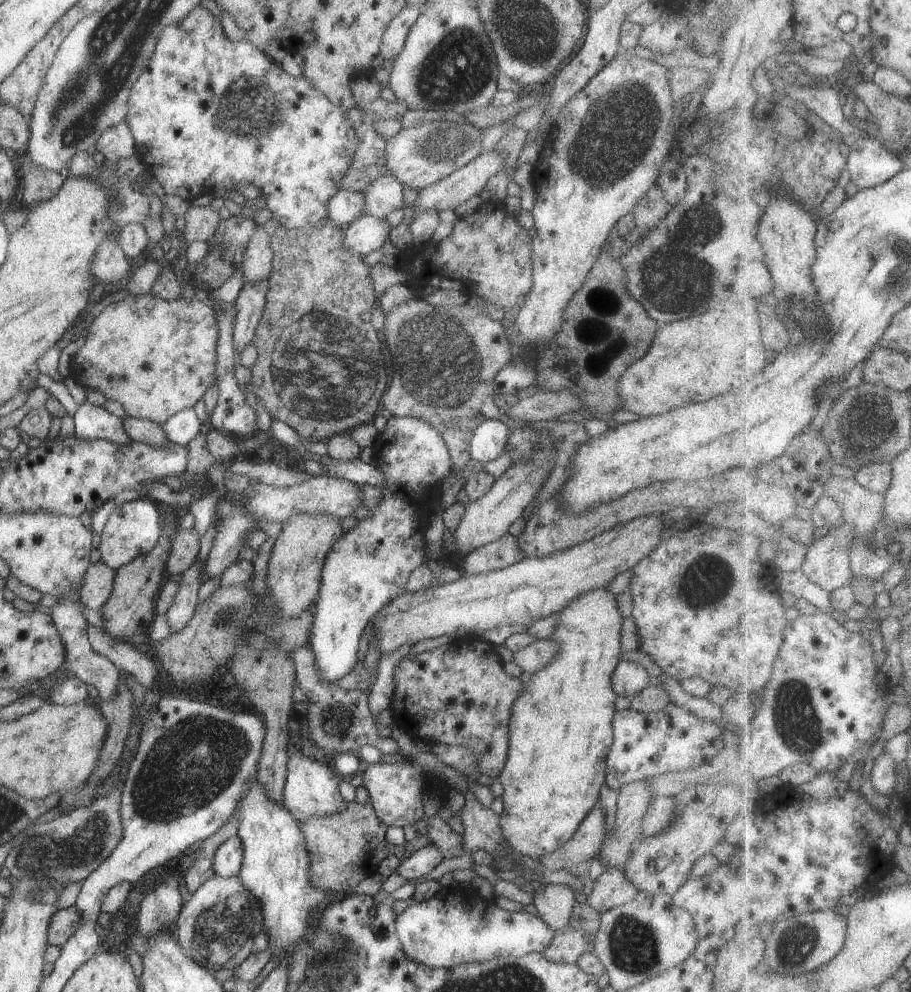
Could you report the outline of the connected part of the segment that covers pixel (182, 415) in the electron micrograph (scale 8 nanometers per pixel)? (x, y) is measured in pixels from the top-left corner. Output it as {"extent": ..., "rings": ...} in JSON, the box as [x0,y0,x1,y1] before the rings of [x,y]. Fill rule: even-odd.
{"extent":[162,407,202,446],"rings":[[[192,407],[172,416],[168,422],[162,424],[162,429],[172,443],[188,446],[199,434],[202,425],[200,418],[196,416],[196,412]]]}

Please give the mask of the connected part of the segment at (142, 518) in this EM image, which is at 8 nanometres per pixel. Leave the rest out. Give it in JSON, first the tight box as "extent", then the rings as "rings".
{"extent":[97,497,162,571],"rings":[[[145,497],[120,504],[112,516],[109,516],[101,533],[101,544],[97,548],[101,561],[116,571],[118,567],[130,562],[134,557],[150,552],[156,546],[162,529],[162,512],[154,501]]]}

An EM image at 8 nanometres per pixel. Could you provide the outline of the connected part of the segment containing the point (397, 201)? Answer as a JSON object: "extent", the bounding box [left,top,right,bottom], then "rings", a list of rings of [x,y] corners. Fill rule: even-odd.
{"extent":[363,174,404,219],"rings":[[[390,174],[372,180],[364,193],[363,216],[385,219],[388,214],[404,208],[403,186]]]}

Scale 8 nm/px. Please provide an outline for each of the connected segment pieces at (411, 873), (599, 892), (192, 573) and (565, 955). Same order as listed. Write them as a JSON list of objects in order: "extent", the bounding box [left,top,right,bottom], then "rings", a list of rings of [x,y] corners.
[{"extent":[396,843,442,880],"rings":[[[430,843],[424,848],[418,849],[407,859],[401,859],[396,872],[406,880],[418,880],[424,874],[432,872],[442,862],[442,859],[439,848],[434,843]]]},{"extent":[586,868,637,913],"rings":[[[605,868],[595,881],[592,894],[588,895],[586,905],[598,913],[606,912],[619,904],[629,902],[637,889],[618,868]]]},{"extent":[163,562,202,634],"rings":[[[197,562],[192,565],[182,575],[179,583],[178,594],[174,598],[174,604],[163,614],[171,634],[180,632],[194,614],[200,600],[198,599],[198,589],[202,584],[201,580],[202,564]]]},{"extent":[542,931,592,964],"rings":[[[559,931],[542,954],[554,964],[574,964],[582,954],[591,950],[592,938],[584,932]]]}]

